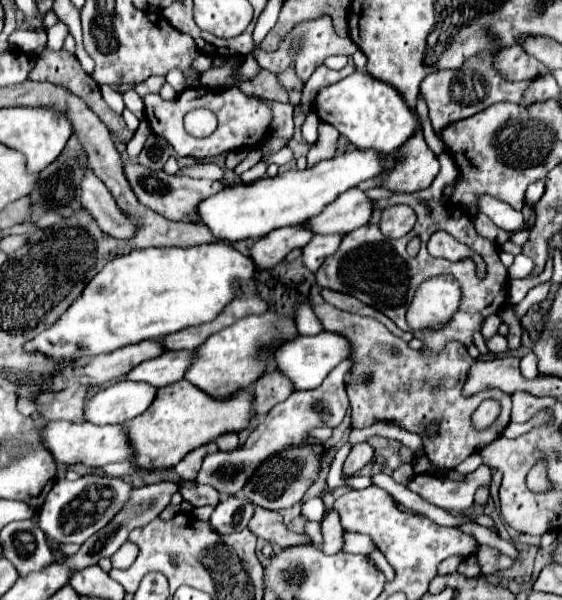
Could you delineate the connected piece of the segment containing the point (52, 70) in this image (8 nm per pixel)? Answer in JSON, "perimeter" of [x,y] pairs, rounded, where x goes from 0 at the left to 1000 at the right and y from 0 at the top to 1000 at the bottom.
{"perimeter":[[[80,78],[80,82],[69,88],[69,98],[66,98],[62,112],[55,115],[52,132],[59,132],[59,135],[87,135],[87,138],[98,138],[98,142],[112,142],[112,145],[119,145],[126,155],[133,155],[137,162],[144,162],[144,165],[158,175],[158,182],[169,185],[169,188],[176,192],[176,198],[180,198],[180,202],[183,202],[201,222],[208,222],[208,228],[212,228],[219,238],[226,238],[226,235],[237,228],[237,222],[230,222],[230,218],[222,215],[219,198],[215,198],[212,192],[205,192],[205,188],[190,178],[190,172],[187,172],[183,162],[180,162],[176,142],[169,138],[169,132],[165,132],[162,125],[155,125],[155,122],[148,118],[141,98],[137,98],[130,88],[123,88],[123,85],[116,85],[116,82],[94,85],[94,82]]]}

